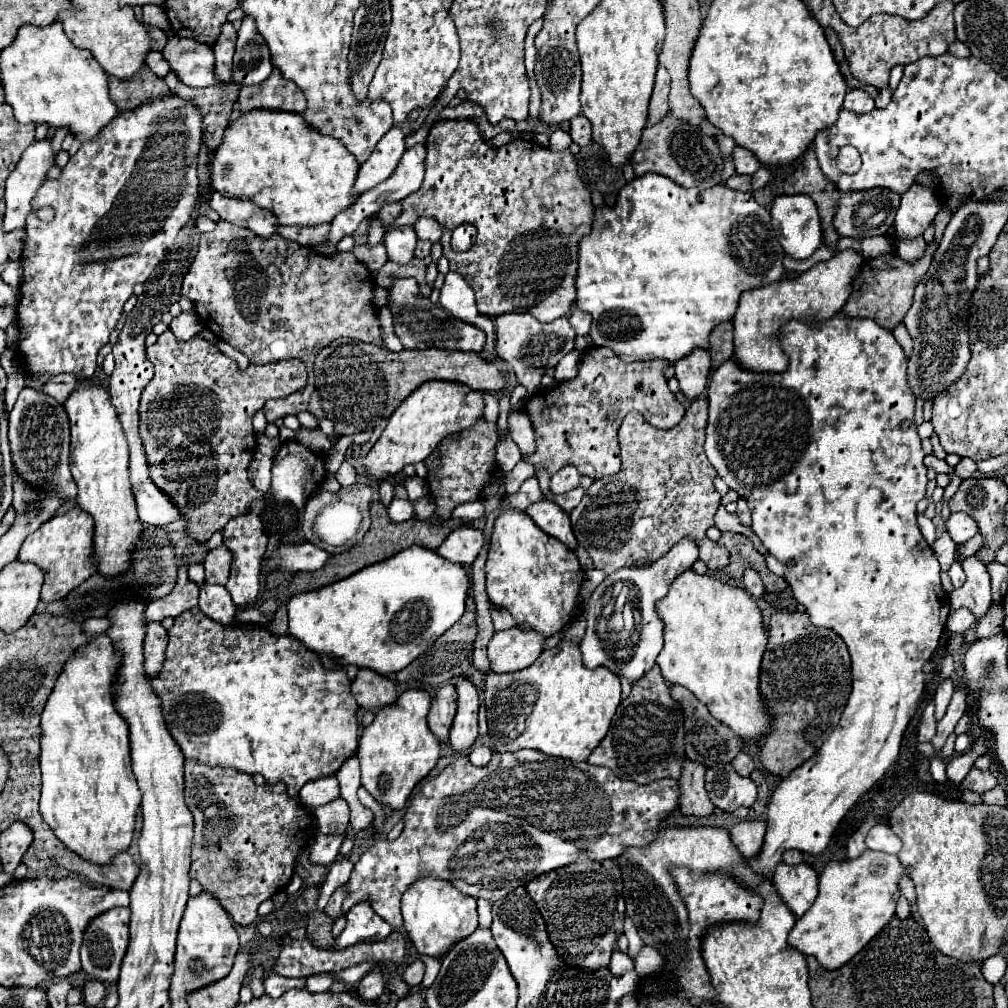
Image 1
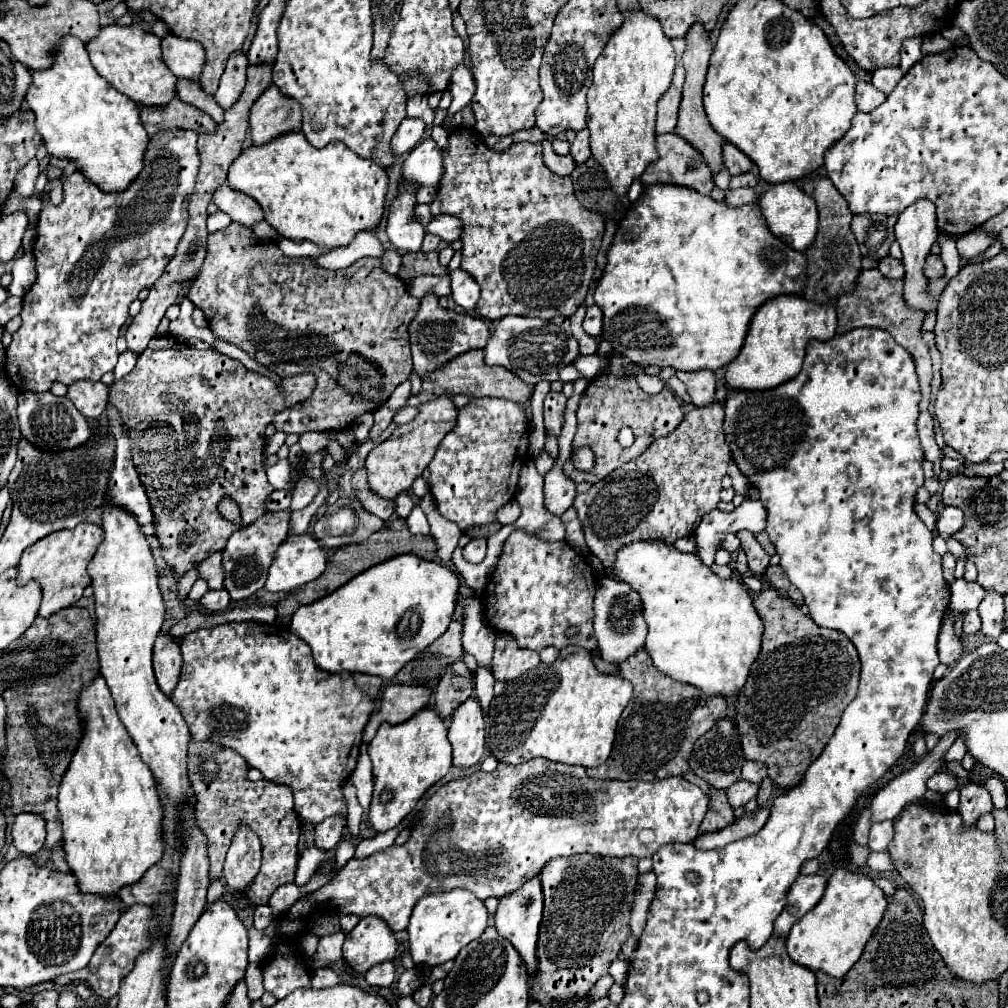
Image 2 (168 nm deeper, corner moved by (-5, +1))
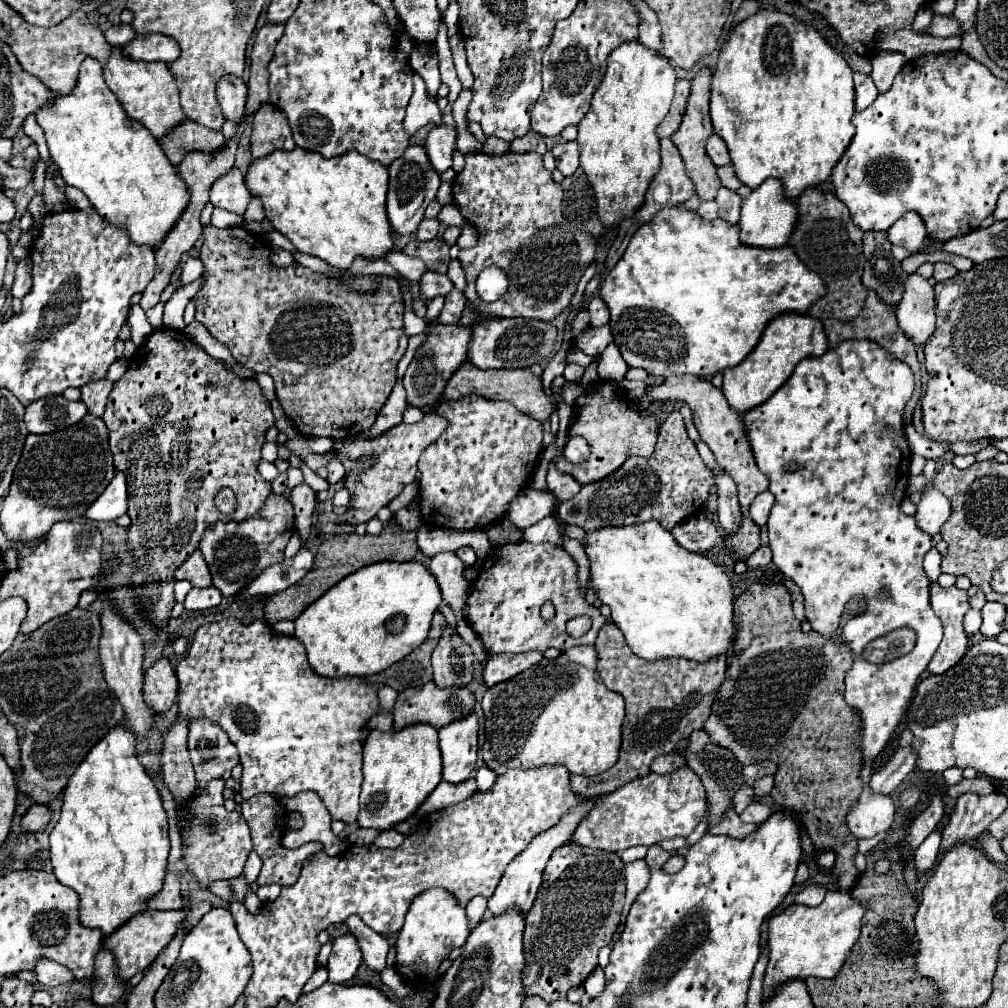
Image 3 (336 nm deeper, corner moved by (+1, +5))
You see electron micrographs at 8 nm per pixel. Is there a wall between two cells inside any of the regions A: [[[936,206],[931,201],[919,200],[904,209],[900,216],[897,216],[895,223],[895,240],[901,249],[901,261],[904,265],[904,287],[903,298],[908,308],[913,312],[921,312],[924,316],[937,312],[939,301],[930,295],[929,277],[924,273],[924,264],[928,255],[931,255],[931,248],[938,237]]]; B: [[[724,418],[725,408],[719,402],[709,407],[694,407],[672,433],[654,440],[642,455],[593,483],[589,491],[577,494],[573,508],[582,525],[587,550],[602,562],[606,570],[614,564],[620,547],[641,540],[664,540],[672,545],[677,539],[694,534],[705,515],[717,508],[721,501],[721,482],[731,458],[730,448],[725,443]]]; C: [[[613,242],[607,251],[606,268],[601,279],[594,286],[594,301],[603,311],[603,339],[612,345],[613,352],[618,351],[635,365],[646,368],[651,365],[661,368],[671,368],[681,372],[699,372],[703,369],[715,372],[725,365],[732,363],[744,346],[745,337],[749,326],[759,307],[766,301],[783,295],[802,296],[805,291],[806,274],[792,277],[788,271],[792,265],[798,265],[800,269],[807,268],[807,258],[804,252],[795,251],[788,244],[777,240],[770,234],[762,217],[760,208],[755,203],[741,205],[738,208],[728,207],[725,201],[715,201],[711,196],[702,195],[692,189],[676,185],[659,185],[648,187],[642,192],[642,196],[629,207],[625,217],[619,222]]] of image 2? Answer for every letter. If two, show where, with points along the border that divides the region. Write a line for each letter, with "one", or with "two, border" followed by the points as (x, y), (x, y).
A: one
B: one
C: one

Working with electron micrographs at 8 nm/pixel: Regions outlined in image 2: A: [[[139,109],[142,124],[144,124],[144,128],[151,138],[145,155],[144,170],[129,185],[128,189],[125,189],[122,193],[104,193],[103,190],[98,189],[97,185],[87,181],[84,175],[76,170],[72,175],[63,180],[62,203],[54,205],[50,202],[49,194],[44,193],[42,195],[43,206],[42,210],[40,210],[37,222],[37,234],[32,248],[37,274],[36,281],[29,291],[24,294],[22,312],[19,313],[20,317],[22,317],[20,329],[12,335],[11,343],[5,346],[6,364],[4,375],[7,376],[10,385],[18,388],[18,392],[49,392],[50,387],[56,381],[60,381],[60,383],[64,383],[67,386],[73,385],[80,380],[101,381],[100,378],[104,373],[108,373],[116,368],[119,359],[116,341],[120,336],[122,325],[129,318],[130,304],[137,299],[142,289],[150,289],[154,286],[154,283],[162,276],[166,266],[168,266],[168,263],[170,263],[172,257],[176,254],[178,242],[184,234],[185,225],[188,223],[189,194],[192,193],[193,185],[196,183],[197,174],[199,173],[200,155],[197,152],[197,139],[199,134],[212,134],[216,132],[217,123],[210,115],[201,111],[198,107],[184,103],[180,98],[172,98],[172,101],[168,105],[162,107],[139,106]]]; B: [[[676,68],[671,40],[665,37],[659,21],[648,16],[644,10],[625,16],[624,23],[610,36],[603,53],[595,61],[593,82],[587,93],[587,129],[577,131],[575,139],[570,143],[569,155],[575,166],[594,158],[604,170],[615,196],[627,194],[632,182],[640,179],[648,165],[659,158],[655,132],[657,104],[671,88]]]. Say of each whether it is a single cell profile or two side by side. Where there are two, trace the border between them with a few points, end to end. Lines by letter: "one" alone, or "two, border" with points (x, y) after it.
A: two, border (198, 134), (191, 129), (176, 128), (166, 130), (151, 137)
B: two, border (587, 129), (588, 148), (591, 157)

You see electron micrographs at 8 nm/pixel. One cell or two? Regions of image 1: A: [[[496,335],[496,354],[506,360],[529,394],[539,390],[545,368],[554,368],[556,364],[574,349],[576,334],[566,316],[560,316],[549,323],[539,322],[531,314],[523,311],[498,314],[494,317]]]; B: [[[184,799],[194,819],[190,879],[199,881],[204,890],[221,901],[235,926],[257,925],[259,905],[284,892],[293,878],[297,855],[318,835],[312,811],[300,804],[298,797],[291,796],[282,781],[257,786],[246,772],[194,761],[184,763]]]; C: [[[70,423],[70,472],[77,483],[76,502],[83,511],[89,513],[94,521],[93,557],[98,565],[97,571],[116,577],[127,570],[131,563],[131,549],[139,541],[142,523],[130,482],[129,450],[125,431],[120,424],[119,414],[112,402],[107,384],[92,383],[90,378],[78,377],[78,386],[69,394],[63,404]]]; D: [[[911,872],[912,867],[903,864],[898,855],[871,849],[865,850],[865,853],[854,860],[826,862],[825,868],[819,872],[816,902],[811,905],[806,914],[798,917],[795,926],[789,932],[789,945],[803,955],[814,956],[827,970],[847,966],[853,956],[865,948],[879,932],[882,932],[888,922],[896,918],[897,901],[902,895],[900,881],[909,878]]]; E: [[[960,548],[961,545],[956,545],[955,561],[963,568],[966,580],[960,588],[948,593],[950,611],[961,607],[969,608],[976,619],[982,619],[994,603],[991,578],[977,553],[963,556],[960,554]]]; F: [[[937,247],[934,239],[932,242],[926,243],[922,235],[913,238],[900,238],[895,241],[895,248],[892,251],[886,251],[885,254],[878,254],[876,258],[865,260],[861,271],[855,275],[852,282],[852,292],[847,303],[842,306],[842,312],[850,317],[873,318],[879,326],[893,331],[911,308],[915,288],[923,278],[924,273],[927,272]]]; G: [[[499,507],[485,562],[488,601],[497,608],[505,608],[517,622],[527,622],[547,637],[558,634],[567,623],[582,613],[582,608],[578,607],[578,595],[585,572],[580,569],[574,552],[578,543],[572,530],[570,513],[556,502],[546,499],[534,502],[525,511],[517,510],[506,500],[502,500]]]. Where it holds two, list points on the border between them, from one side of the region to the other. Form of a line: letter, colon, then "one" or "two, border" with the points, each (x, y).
A: one
B: one
C: one
D: one
E: one
F: two, border (926, 243), (919, 257), (910, 261), (905, 260), (895, 251), (895, 248)
G: two, border (524, 512), (544, 531), (553, 535), (573, 550)

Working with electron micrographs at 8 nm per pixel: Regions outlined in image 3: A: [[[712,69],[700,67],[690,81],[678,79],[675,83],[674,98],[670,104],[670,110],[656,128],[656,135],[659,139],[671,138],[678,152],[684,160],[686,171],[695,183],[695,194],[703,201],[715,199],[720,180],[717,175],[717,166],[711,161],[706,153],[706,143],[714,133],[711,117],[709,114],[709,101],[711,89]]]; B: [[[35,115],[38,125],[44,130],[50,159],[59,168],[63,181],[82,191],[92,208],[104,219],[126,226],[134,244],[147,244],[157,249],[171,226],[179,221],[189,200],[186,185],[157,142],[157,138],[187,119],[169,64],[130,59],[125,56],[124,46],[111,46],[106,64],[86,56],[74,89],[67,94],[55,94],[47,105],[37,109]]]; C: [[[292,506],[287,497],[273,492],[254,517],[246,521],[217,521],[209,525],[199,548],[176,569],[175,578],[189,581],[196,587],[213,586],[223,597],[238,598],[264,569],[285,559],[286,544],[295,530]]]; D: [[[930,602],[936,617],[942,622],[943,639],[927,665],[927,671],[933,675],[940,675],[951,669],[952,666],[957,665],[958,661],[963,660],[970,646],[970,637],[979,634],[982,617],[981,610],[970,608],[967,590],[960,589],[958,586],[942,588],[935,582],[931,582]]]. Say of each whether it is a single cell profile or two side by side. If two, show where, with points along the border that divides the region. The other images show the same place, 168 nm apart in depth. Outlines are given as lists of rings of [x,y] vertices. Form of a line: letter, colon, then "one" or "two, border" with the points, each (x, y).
A: two, border (689, 81), (689, 92), (684, 112), (679, 125), (671, 137)
B: two, border (103, 64), (101, 72), (106, 86), (119, 100), (125, 112), (142, 124), (156, 138)
C: two, border (199, 548), (207, 567), (213, 585)
D: two, border (970, 608), (962, 617), (963, 631), (969, 637)

